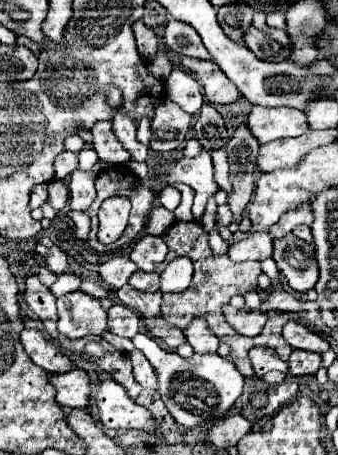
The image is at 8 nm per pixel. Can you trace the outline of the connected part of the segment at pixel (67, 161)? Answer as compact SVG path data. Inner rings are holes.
M66 150L66 152L58 154L56 160L54 160L56 178L68 178L68 176L74 172L76 166L78 166L78 158L76 158L74 152L68 152L68 150Z

